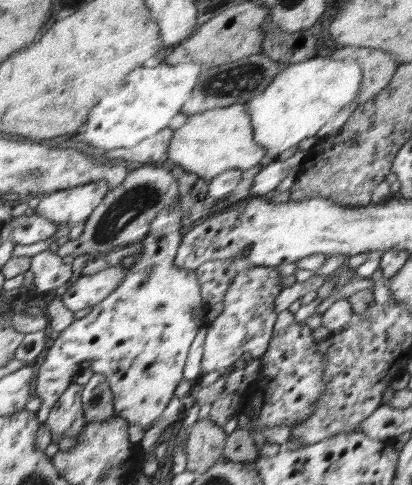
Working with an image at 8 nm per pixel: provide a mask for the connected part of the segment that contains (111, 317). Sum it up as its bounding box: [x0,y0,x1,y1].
[36,191,205,430]

